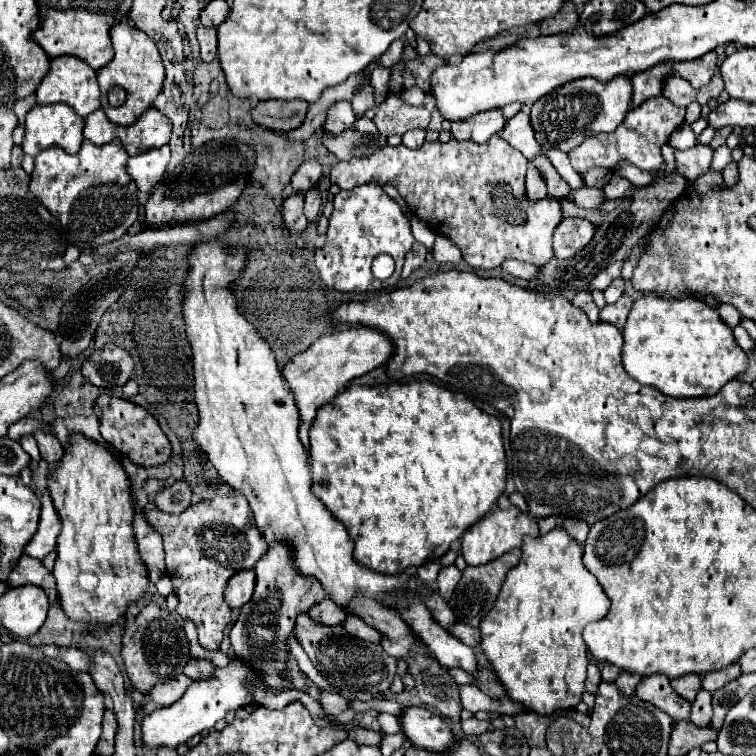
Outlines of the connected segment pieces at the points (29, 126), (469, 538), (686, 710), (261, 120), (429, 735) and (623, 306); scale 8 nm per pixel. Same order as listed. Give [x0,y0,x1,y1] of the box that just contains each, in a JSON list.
[[21,104,83,158],[461,506,539,566],[635,674,691,720],[251,100,309,132],[399,706,455,752],[599,294,633,330]]

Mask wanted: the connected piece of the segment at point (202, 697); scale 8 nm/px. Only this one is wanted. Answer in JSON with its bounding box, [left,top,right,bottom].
[141,660,261,748]

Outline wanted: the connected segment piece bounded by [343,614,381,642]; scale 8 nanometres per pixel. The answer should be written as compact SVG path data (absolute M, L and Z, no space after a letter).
M355 614L347 616L345 622L343 622L343 626L353 636L363 638L363 640L369 640L369 642L379 642L379 638L381 638L381 634L377 630L373 630L369 624L365 624L363 620L359 620L359 616L355 616Z

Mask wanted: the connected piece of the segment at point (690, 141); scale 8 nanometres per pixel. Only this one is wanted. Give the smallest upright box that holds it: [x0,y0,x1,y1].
[668,123,697,150]

